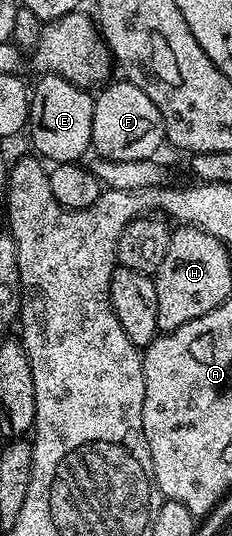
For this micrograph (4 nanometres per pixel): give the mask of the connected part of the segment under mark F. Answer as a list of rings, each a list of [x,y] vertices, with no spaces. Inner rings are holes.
[[[109,82],[103,88],[105,91],[95,96],[91,150],[96,151],[99,158],[114,161],[151,159],[157,154],[155,151],[166,143],[162,115],[157,105],[137,85],[119,82]]]

